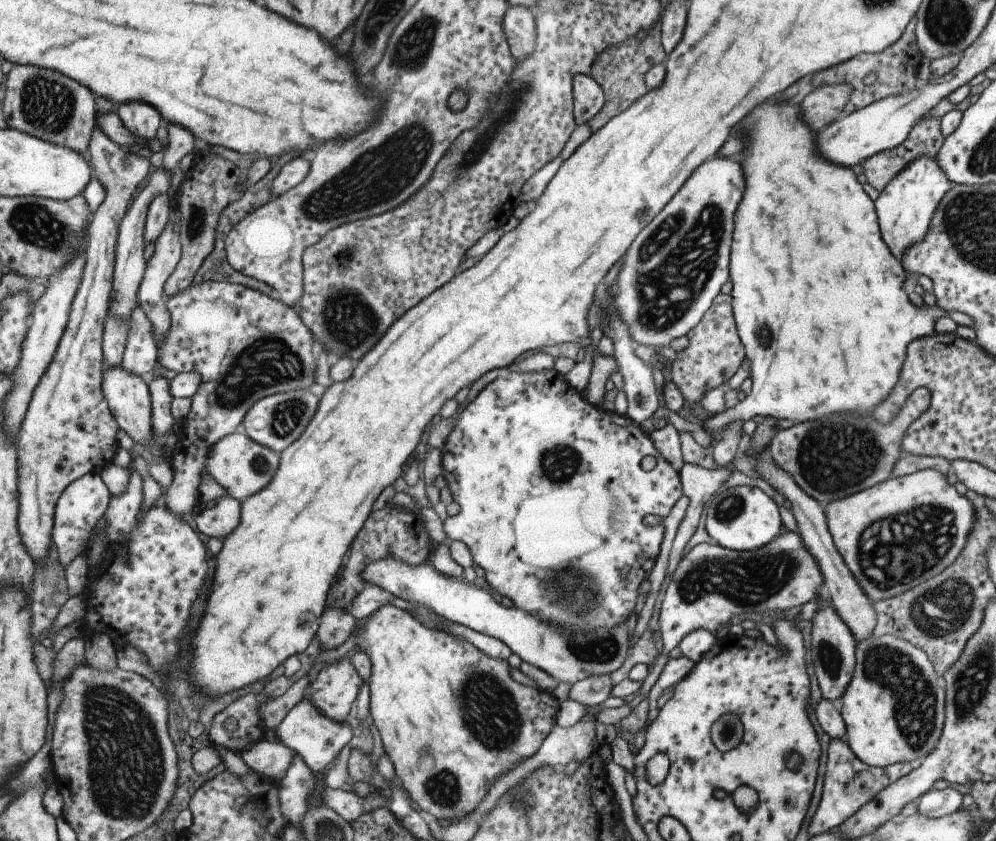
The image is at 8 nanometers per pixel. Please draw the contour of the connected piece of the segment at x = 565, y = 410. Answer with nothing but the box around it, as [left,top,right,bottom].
[440,368,683,634]

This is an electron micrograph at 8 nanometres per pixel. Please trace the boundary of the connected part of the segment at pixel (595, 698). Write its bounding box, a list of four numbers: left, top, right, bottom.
[567,675,612,707]

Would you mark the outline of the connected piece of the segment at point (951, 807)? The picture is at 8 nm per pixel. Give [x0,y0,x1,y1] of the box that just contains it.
[916,786,962,819]

